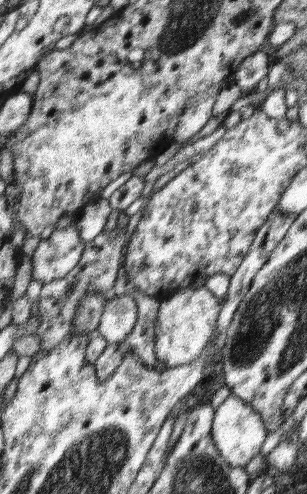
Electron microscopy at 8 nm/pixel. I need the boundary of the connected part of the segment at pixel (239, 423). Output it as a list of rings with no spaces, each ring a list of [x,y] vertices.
[[[232,394],[215,409],[211,435],[226,462],[230,466],[242,468],[259,453],[264,439],[268,436],[262,417],[249,404]]]

